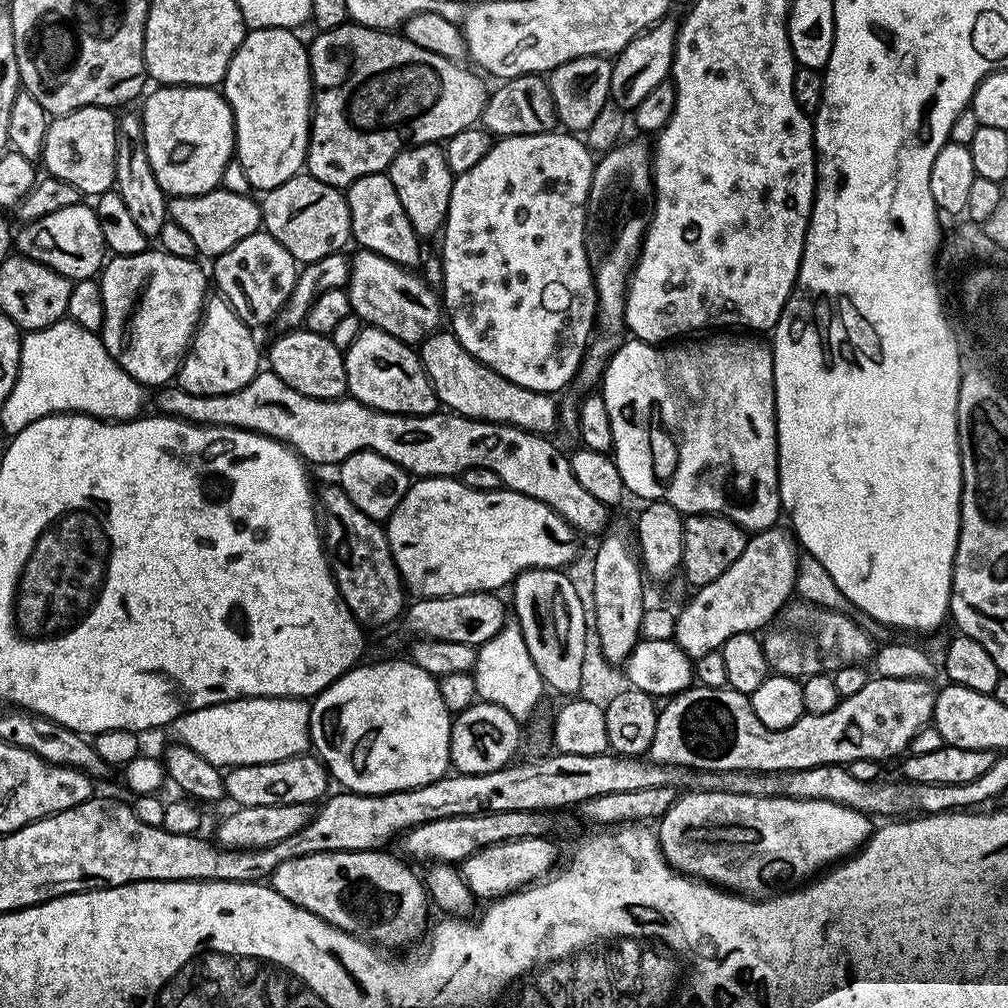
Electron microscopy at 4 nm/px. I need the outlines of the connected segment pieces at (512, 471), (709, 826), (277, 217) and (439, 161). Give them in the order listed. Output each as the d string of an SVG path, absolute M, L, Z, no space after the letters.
M261 370L242 390L230 394L190 394L179 386L164 386L156 396L157 413L176 416L191 424L209 424L215 428L241 428L282 441L295 450L300 459L312 464L339 466L350 454L373 452L390 458L413 477L459 477L471 468L494 470L501 485L509 492L526 494L546 502L550 510L572 525L579 533L600 534L609 527L609 505L598 502L574 478L571 459L547 435L527 432L512 424L475 420L451 410L437 410L425 416L407 416L383 412L351 398L319 400L298 394L286 386L278 374Z
M689 790L677 795L676 801L658 820L658 826L660 849L671 868L749 898L779 894L823 873L829 866L859 852L874 831L873 821L864 813L825 800Z
M297 174L282 182L282 186L267 189L263 196L264 200L259 201L263 231L269 232L276 243L281 244L301 265L332 256L335 252L344 252L350 244L350 206L347 195L337 185L318 182L318 178L307 174Z
M439 143L409 146L392 159L386 175L390 182L394 182L402 210L406 210L406 218L410 218L410 226L414 226L416 235L421 238L432 236L435 232L437 235L449 214L450 190L454 179L454 173L444 157L443 147Z

